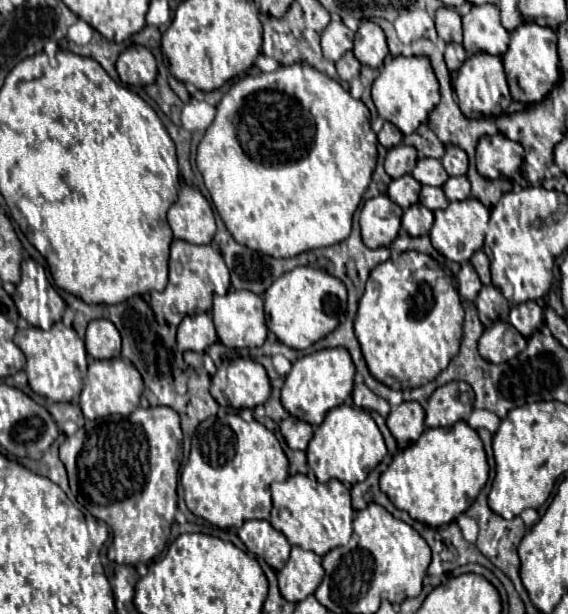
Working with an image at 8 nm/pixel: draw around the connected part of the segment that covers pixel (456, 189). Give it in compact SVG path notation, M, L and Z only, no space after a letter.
M449 177L443 185L443 191L449 201L461 201L461 199L469 197L471 183L467 177Z

